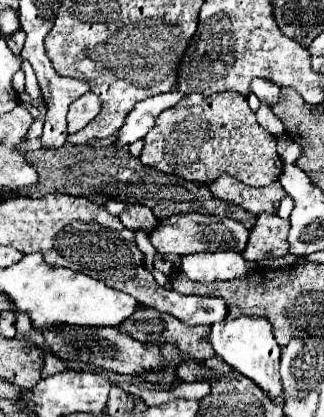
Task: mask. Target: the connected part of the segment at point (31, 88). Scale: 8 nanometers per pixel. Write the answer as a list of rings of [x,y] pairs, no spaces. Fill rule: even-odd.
[[[23,60],[23,72],[25,72],[25,78],[27,78],[27,82],[25,82],[25,90],[29,92],[29,96],[33,98],[33,100],[41,100],[41,90],[39,90],[39,82],[37,82],[37,78],[35,78],[35,72],[33,72],[33,68],[31,68],[31,64],[27,62],[27,60]]]

